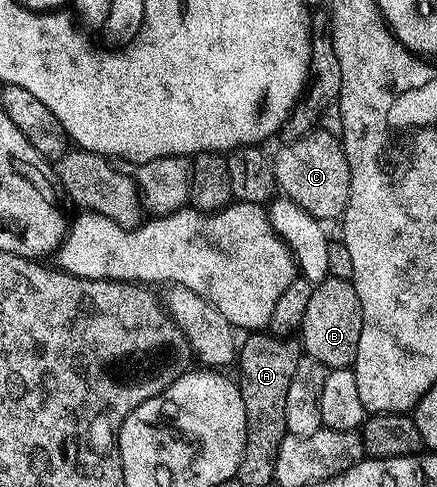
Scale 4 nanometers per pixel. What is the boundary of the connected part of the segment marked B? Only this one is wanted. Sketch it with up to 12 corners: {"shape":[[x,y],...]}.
{"shape":[[347,279],[315,284],[298,332],[303,354],[351,368],[362,305]]}

